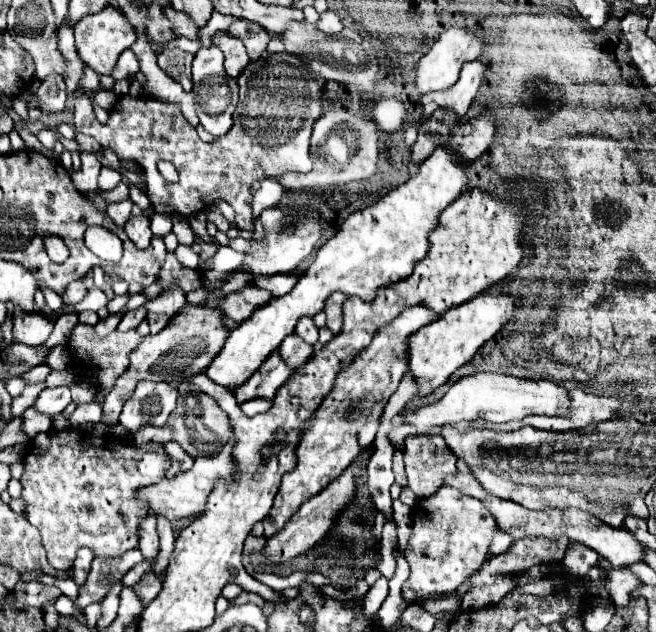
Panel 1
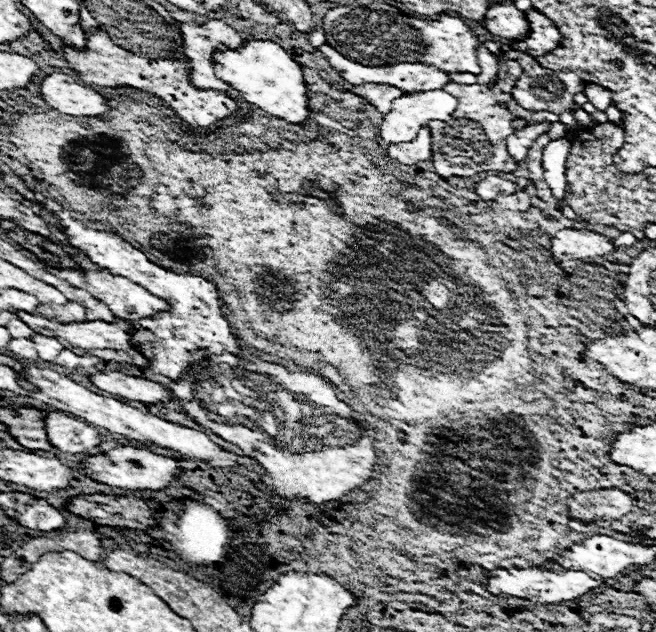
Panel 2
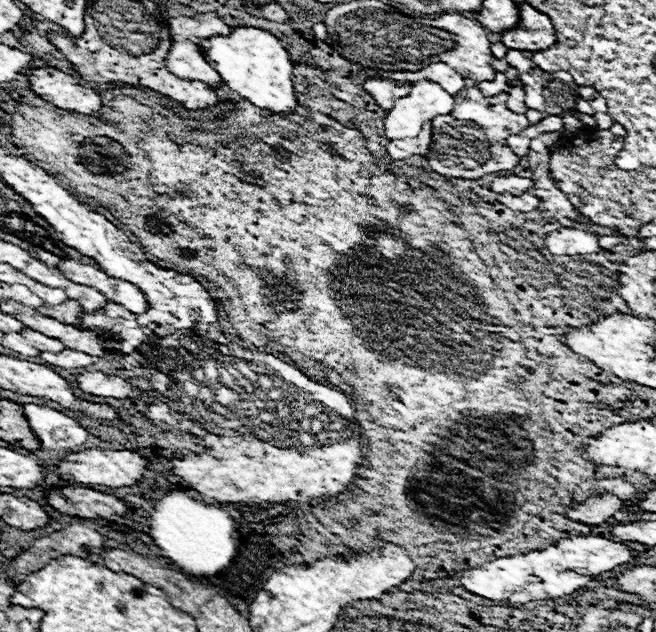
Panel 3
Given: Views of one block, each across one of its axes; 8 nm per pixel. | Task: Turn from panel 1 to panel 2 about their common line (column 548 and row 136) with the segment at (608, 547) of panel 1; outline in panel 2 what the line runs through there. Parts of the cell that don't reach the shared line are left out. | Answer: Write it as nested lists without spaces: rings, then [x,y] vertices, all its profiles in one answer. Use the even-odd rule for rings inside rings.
[[[540,122],[540,124],[532,124],[532,126],[524,126],[522,130],[516,130],[514,134],[510,134],[506,138],[506,146],[508,146],[508,154],[520,162],[526,160],[526,152],[532,146],[532,140],[536,140],[536,136],[548,132],[550,122]]]

